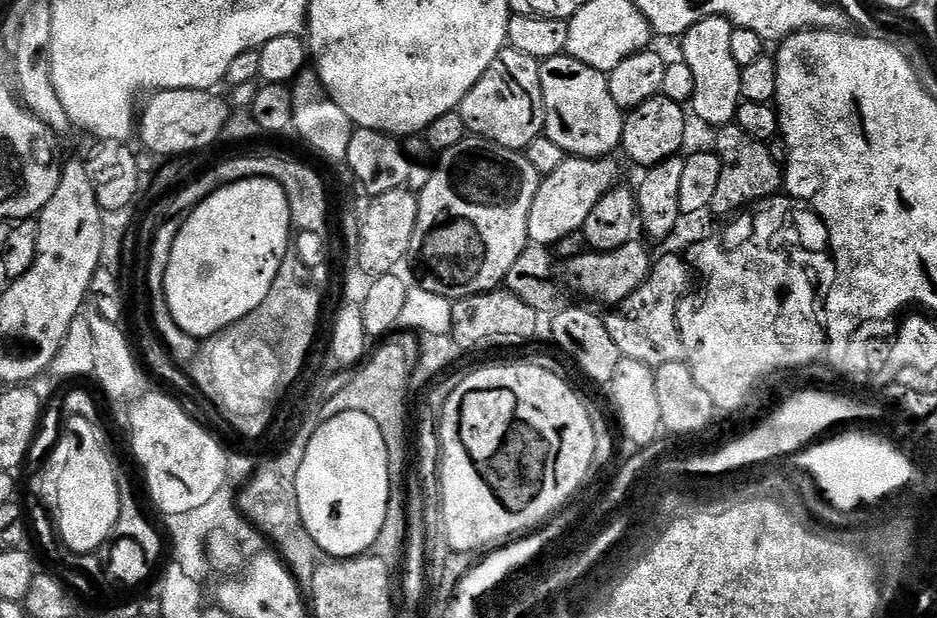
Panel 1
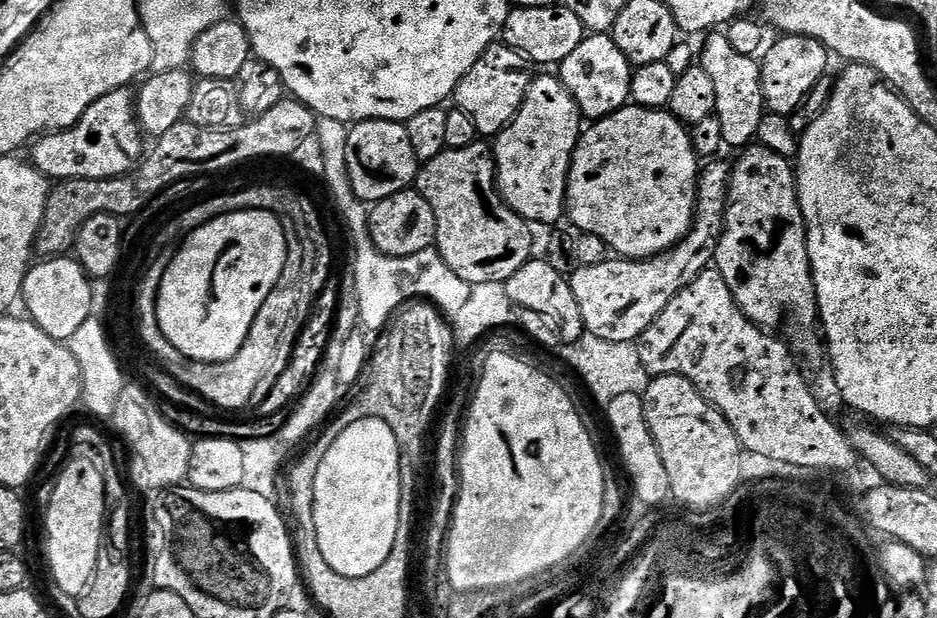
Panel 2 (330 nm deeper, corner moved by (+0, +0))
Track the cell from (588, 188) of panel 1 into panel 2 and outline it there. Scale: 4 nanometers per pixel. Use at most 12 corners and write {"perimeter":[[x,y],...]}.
{"perimeter":[[668,110],[583,129],[566,212],[617,257],[692,229],[702,160]]}

